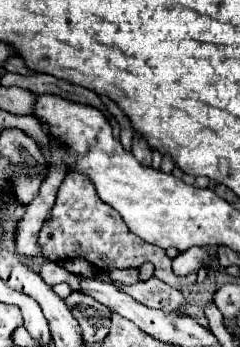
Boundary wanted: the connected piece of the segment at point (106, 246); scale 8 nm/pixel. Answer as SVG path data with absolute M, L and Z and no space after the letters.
M71 170L65 176L65 182L59 188L57 202L51 210L51 218L43 224L37 246L43 254L43 258L53 262L63 262L69 258L85 258L89 264L93 264L99 270L113 270L113 268L129 268L129 266L141 266L145 262L151 262L155 266L155 278L163 280L165 284L173 288L189 288L195 284L195 276L177 276L171 270L171 258L165 254L163 248L149 244L129 232L127 224L123 222L121 214L107 206L99 196L95 186L91 186L91 180L77 170Z

